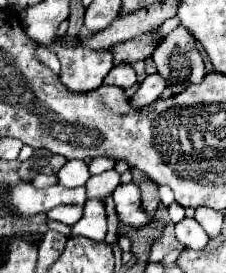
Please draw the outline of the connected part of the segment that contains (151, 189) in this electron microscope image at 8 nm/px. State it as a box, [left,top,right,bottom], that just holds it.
[131,169,159,217]

